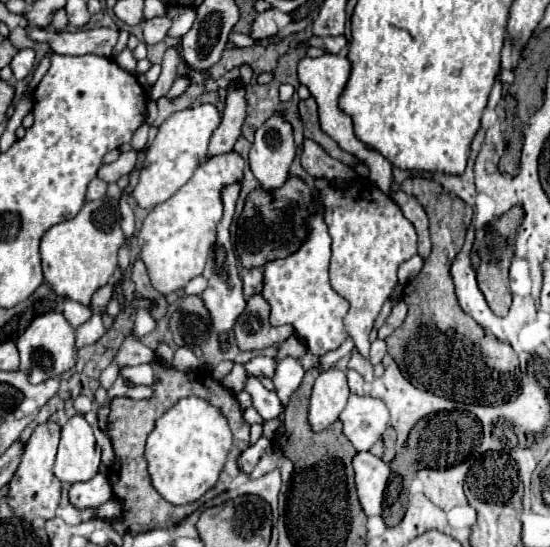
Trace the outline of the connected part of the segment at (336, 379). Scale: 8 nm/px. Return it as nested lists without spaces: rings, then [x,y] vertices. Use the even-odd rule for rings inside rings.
[[[331,368],[319,374],[309,400],[309,426],[315,432],[327,430],[345,408],[349,398],[345,372]]]

